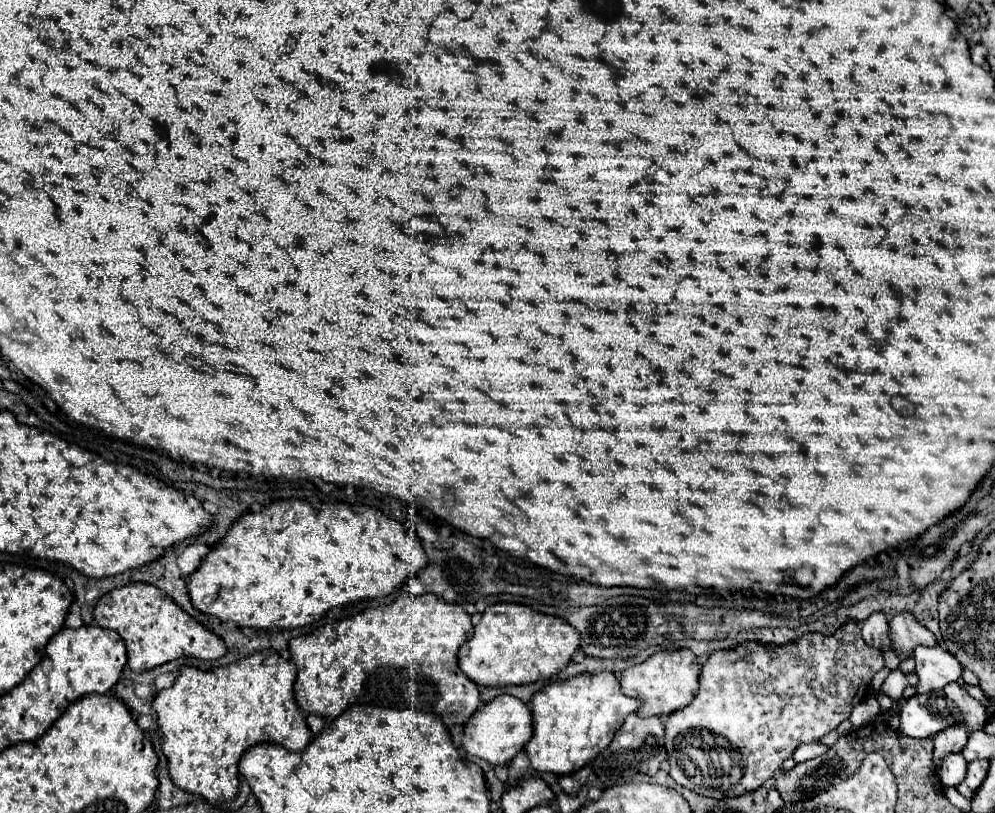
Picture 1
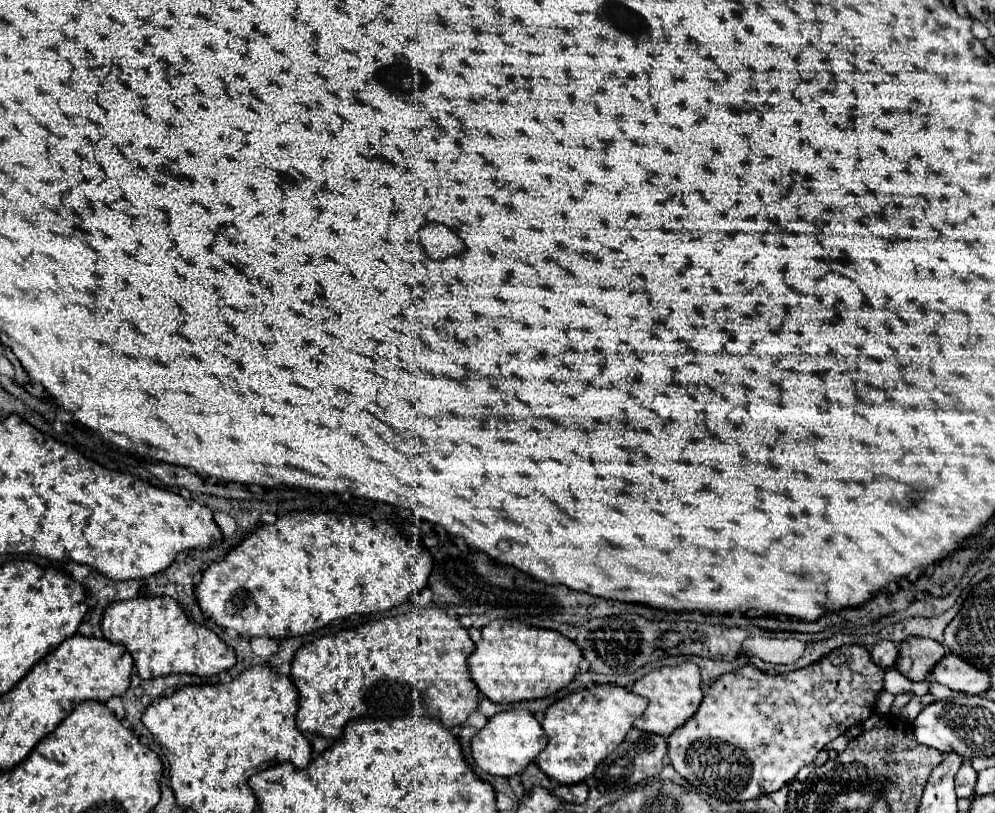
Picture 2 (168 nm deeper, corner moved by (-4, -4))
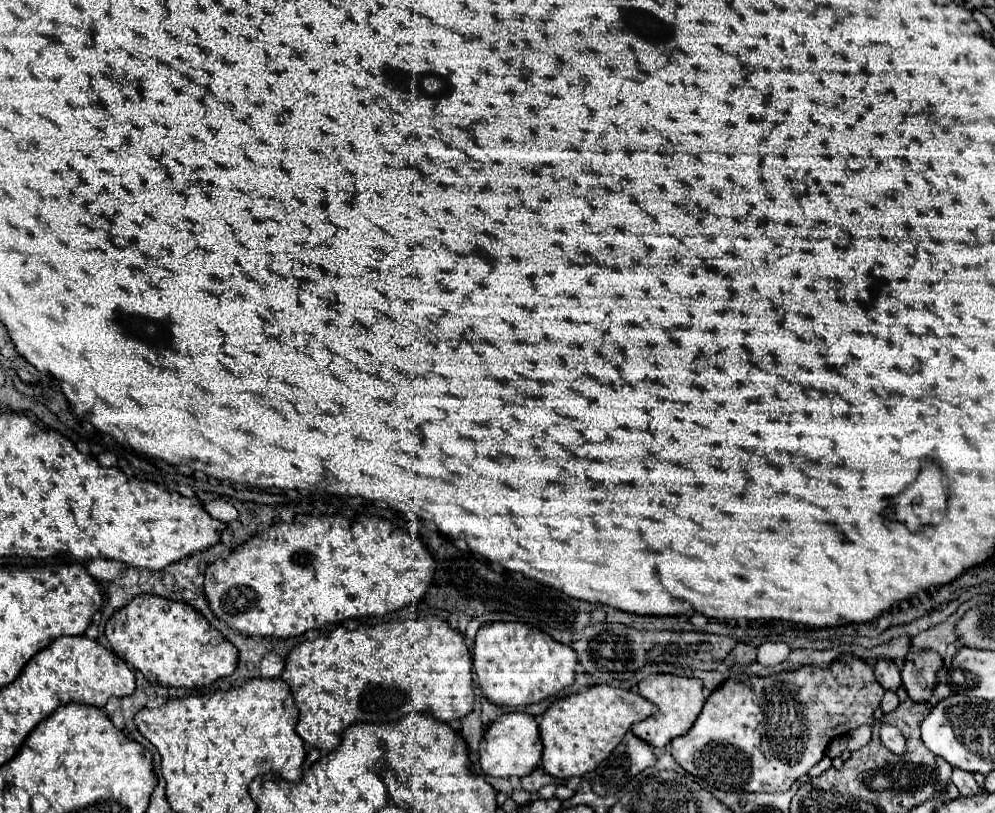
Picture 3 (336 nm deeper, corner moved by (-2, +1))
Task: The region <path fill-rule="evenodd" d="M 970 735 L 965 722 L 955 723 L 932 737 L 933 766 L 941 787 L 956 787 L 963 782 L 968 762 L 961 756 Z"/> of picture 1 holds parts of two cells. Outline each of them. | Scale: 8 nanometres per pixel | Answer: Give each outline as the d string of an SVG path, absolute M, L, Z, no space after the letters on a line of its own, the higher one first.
M965 722L955 723L950 725L947 729L939 731L932 737L934 743L934 755L933 766L934 770L938 770L940 761L943 760L943 756L947 756L948 753L959 753L962 751L962 747L967 743L970 735L969 729Z
M961 752L948 753L943 756L943 760L938 765L936 770L939 785L941 787L956 787L959 783L963 782L966 775L968 762L963 759Z

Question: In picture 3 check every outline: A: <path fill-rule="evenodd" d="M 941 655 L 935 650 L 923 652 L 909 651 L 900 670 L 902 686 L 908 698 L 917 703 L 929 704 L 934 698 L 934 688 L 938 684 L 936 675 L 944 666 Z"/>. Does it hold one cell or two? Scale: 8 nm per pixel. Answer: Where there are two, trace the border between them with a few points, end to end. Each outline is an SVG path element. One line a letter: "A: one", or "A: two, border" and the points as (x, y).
A: one

